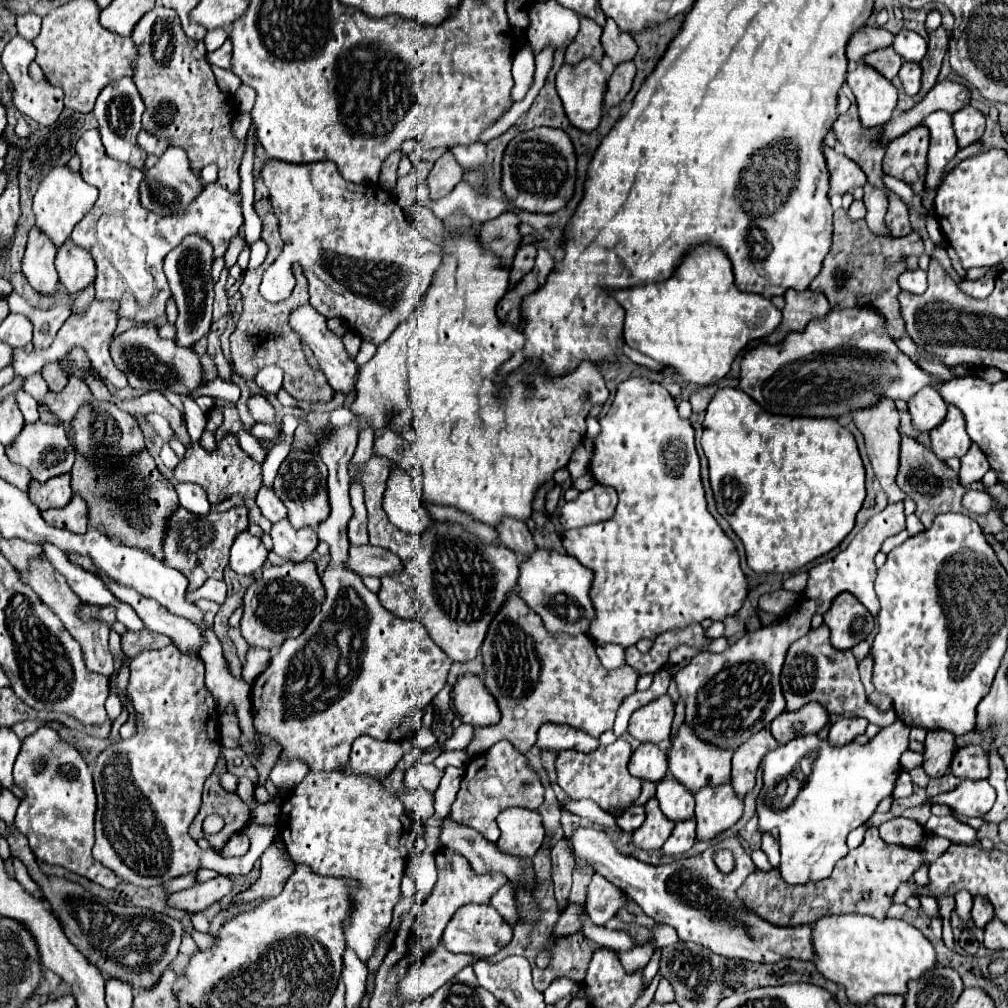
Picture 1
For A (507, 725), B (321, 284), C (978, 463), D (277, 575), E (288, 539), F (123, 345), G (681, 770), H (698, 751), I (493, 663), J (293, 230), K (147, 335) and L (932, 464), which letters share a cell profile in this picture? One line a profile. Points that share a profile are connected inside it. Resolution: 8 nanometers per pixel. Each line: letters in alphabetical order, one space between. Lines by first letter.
A I
B J
C
D
E
F K
G H
L

